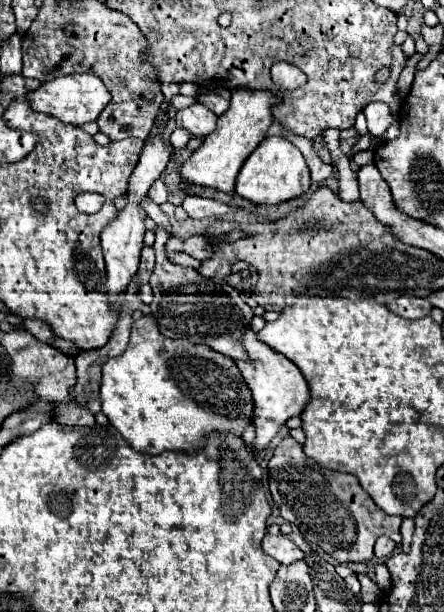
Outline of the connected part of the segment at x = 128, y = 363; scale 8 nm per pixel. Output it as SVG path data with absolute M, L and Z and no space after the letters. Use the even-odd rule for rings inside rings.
M152 315L138 319L132 325L128 349L102 365L100 401L102 413L124 435L124 439L136 451L150 455L158 455L162 451L190 453L192 449L200 449L210 431L232 431L242 435L246 423L252 419L252 395L236 363L206 345L194 345L184 339L166 339L160 335Z

